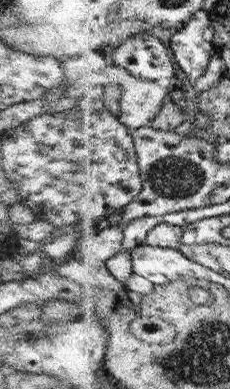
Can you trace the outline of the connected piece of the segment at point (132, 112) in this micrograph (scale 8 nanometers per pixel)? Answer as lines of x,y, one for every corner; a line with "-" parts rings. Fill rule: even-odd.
126,77
121,86
125,91
122,97
123,111
119,115
123,124
127,124
132,131
149,126
168,101
169,88
164,83

